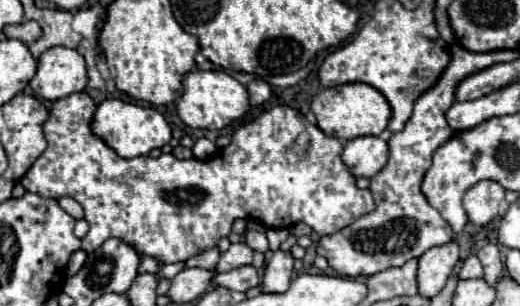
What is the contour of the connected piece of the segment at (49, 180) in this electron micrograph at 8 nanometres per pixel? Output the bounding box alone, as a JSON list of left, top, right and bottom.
[20,93,376,263]

